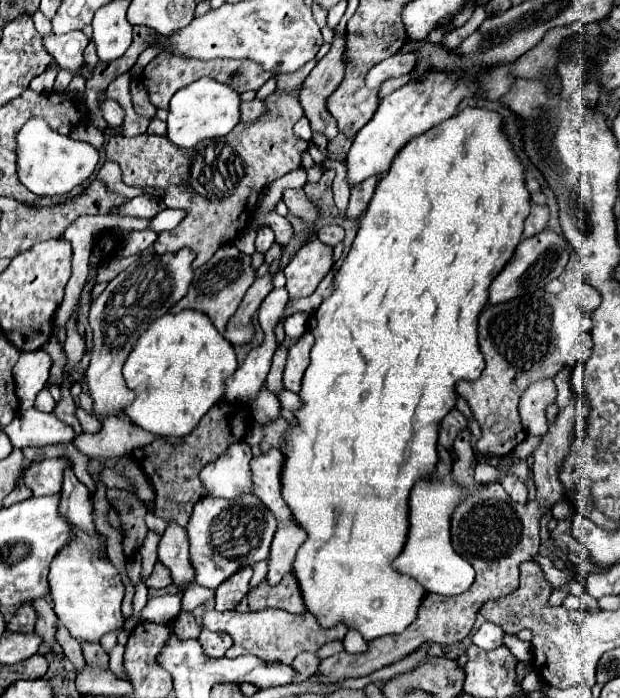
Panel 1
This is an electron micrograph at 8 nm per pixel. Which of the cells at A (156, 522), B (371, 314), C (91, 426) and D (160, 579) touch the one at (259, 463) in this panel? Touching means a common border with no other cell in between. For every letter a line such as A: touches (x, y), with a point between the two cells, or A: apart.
A: apart
B: touches (280, 486)
C: apart
D: apart

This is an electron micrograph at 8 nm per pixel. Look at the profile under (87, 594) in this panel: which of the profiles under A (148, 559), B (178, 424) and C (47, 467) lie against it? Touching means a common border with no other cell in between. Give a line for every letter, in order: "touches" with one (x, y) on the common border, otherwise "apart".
A: apart
B: apart
C: touches (63, 479)

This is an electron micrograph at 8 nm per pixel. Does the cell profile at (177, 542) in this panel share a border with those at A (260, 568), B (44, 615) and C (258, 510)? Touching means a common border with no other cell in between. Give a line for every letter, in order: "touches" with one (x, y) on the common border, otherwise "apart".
A: apart
B: apart
C: touches (189, 553)

